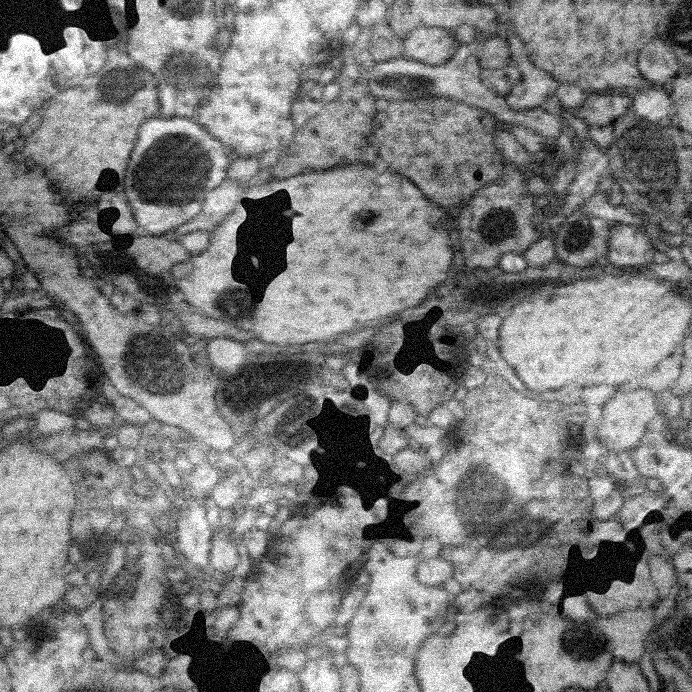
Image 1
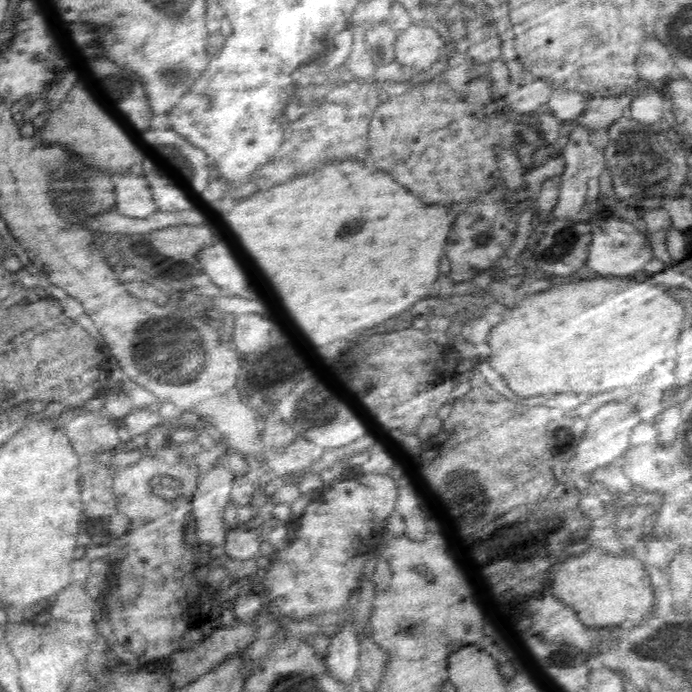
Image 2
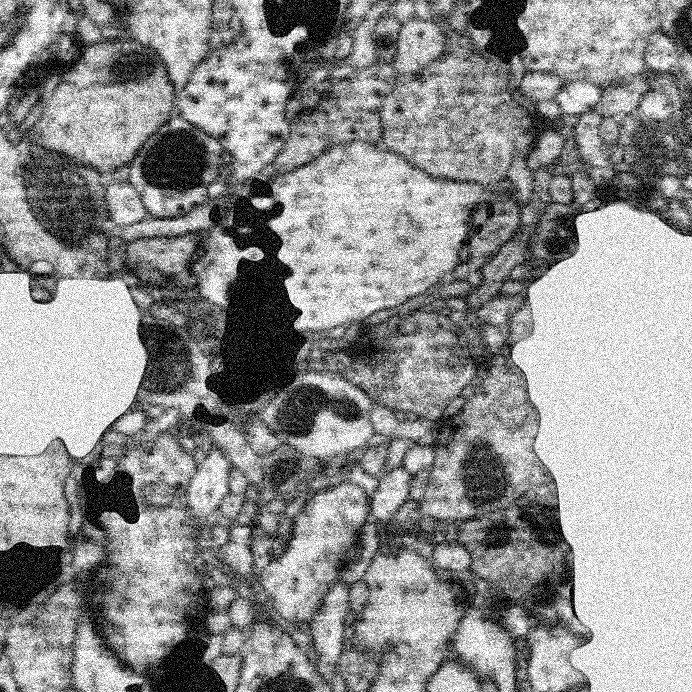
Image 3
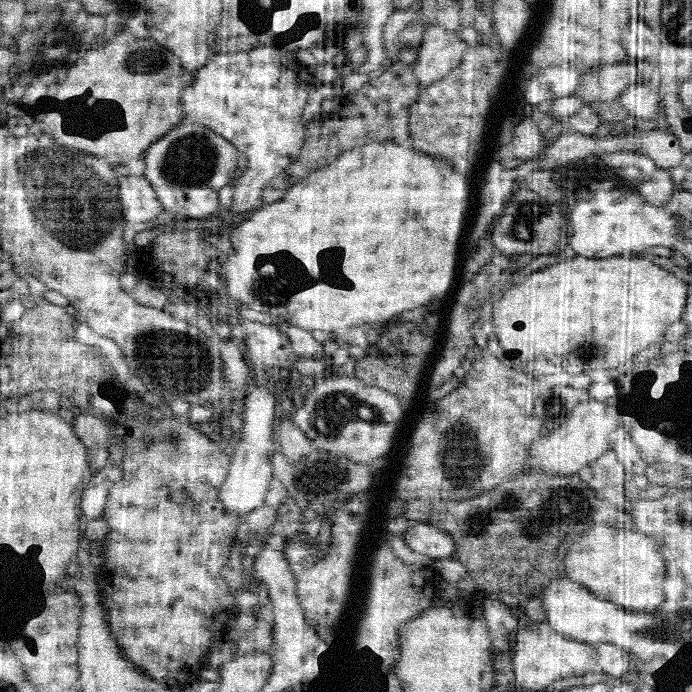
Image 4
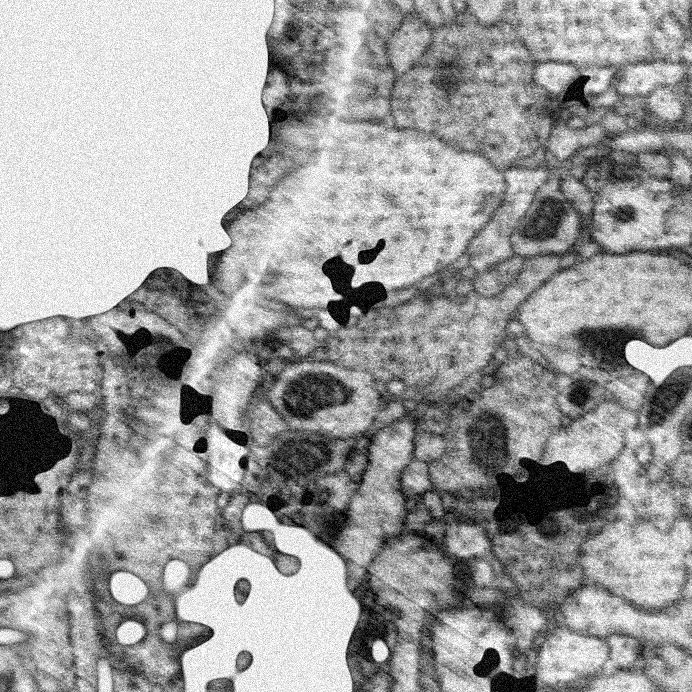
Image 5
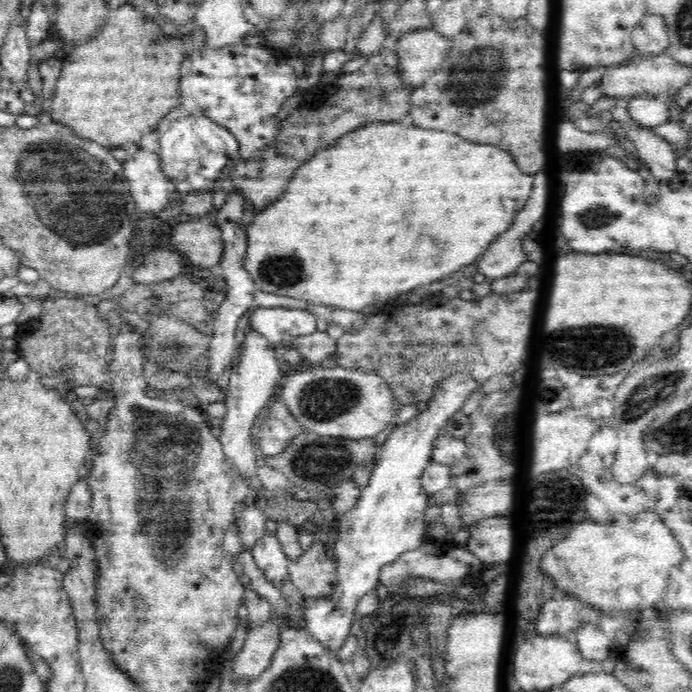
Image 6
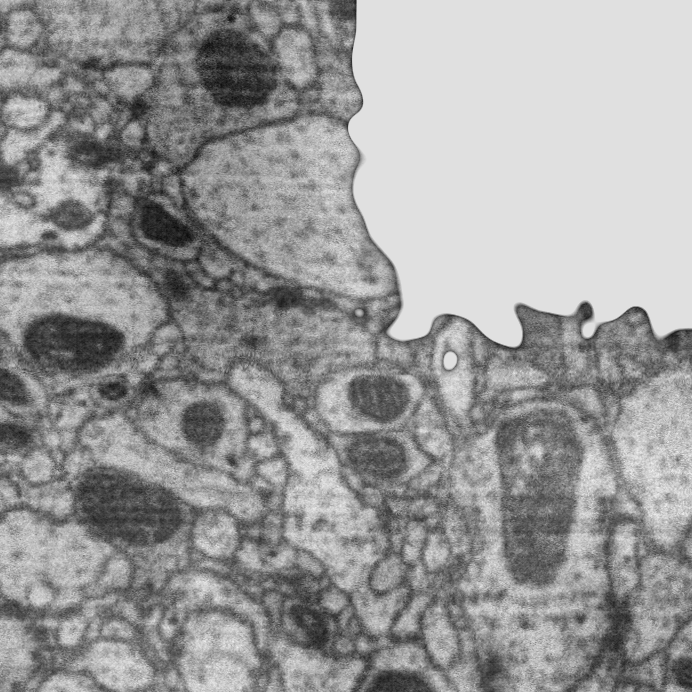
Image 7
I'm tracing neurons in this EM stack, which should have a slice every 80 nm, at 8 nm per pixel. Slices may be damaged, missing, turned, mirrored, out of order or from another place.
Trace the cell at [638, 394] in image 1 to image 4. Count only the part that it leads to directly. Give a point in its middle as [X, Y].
[583, 436]

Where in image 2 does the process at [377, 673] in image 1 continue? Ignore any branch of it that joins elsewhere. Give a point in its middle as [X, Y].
[429, 606]

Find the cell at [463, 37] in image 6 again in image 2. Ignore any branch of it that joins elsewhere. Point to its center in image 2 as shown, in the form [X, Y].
[448, 147]

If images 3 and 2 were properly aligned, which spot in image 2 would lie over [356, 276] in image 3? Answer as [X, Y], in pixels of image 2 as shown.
[333, 293]

